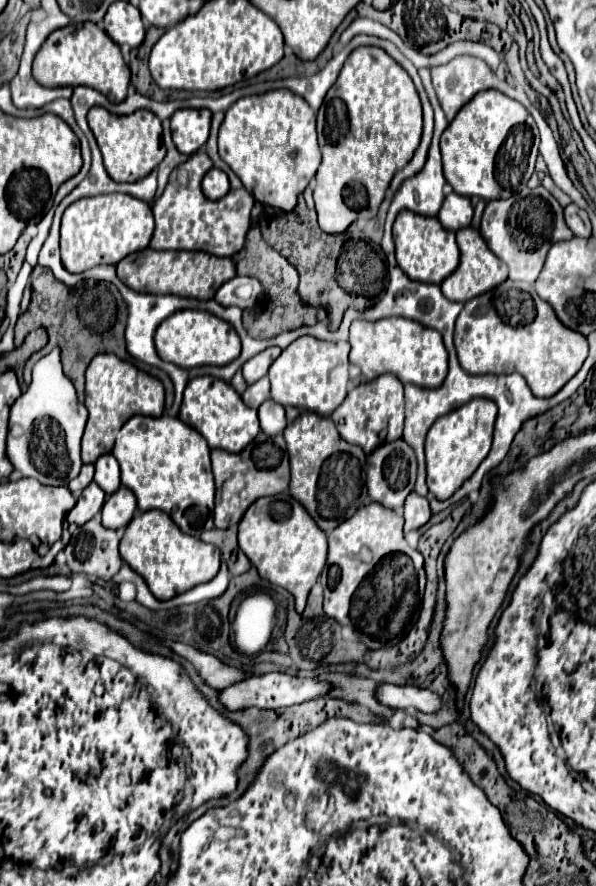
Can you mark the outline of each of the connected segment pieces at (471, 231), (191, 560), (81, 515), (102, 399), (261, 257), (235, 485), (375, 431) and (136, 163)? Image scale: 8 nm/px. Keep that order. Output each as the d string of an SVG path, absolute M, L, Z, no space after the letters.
M474 227L458 229L456 241L458 241L458 247L460 247L460 265L456 267L456 271L452 275L448 275L440 283L444 297L448 297L450 301L466 303L472 297L478 297L480 293L486 293L488 289L494 289L496 285L506 281L508 277L507 265L488 249L488 245L486 245L486 241L484 241L484 237L480 235L478 229L474 229Z
M144 511L138 513L126 527L126 533L120 541L122 559L136 569L148 583L156 599L172 599L176 593L188 591L198 583L210 581L220 569L220 549L210 543L204 543L198 537L182 533L174 521L164 511Z
M90 483L80 495L80 499L76 501L74 509L68 513L68 523L84 525L102 509L104 501L106 501L106 493L96 483Z
M100 353L86 369L86 409L90 413L82 437L82 461L94 463L100 455L110 453L118 429L132 415L160 417L164 413L164 387L160 379L136 369L132 363L118 359L112 353Z
M252 225L252 229L246 235L246 245L240 253L236 253L232 257L232 261L236 263L238 275L250 275L256 277L262 287L264 293L258 297L256 305L244 311L244 327L248 331L250 337L274 337L282 331L288 329L296 329L300 325L314 325L320 321L320 315L324 315L324 309L316 309L306 305L300 295L298 295L298 271L272 247L268 247L264 243L264 239L260 237L258 225Z
M258 433L258 437L240 453L228 453L222 449L212 451L212 471L216 477L216 509L214 523L220 529L228 529L236 525L244 511L260 497L278 495L290 485L290 465L288 451L282 435L266 435Z
M380 375L374 381L360 383L346 395L344 403L332 413L332 421L336 423L338 433L344 437L344 441L360 445L364 453L372 453L372 449L376 449L376 445L382 445L384 441L396 441L396 437L402 437L404 427L402 381L396 375Z
M92 107L88 111L88 125L100 145L108 175L118 183L132 183L146 177L166 155L166 147L162 143L162 123L148 109L132 115L112 115L104 107Z

